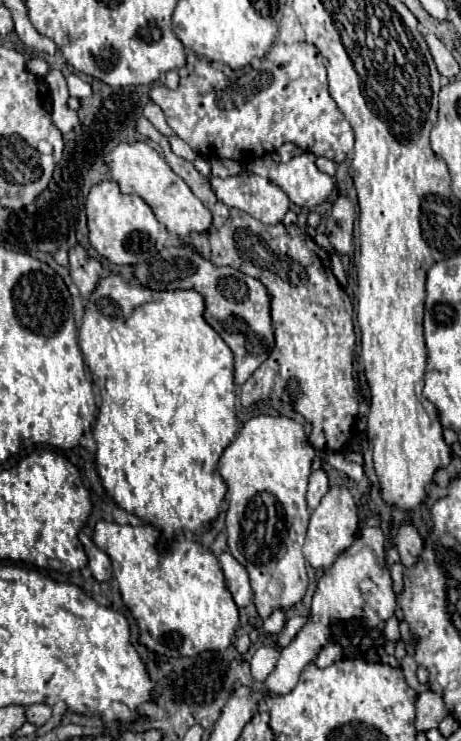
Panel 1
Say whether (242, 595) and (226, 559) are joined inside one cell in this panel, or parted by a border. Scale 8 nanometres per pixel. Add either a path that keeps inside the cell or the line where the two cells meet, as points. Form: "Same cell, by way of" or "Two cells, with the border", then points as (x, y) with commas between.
Same cell, by way of (243, 590)

